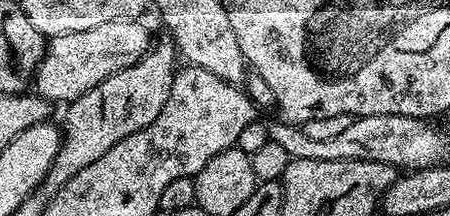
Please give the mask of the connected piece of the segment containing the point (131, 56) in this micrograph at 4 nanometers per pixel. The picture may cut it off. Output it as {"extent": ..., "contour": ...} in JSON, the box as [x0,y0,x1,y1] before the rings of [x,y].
{"extent":[33,17,152,103],"contour":[[[125,17],[124,19],[112,19],[112,23],[99,23],[88,31],[72,31],[68,35],[49,38],[46,53],[42,56],[42,62],[34,73],[33,88],[38,96],[46,97],[52,103],[69,103],[75,101],[80,95],[92,91],[92,87],[99,85],[104,79],[116,75],[116,71],[124,71],[132,67],[150,52],[152,40],[150,33],[142,26],[138,19]]]}

